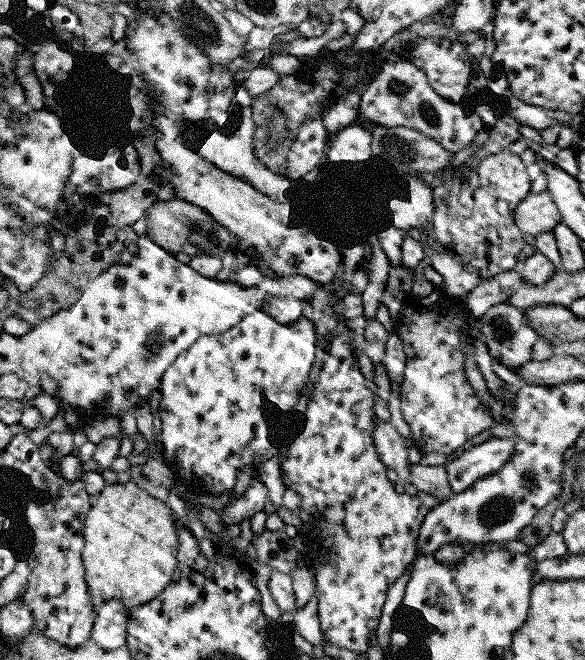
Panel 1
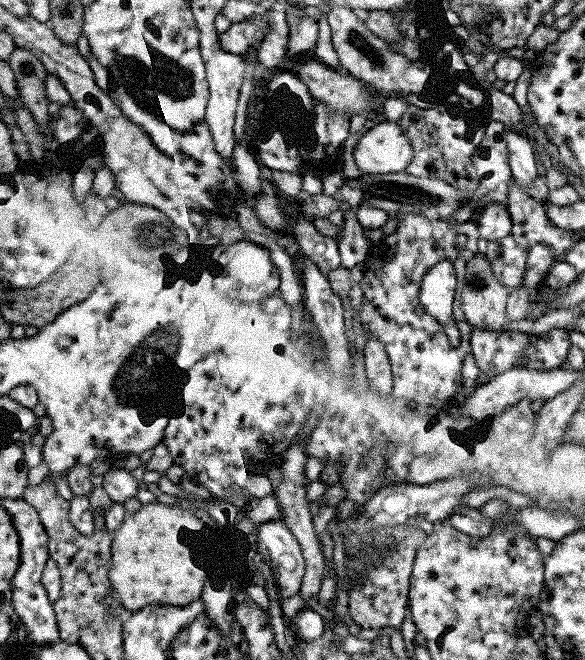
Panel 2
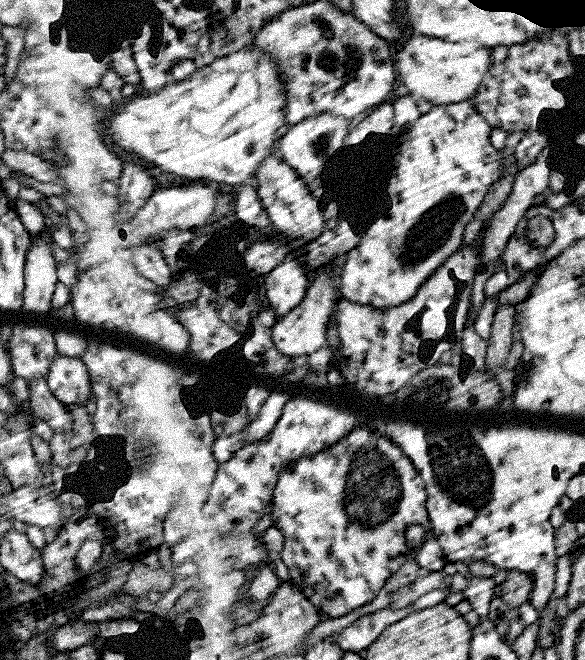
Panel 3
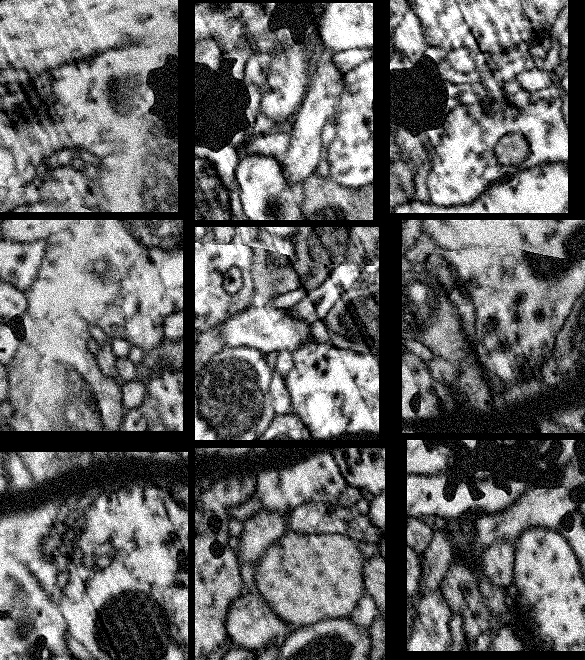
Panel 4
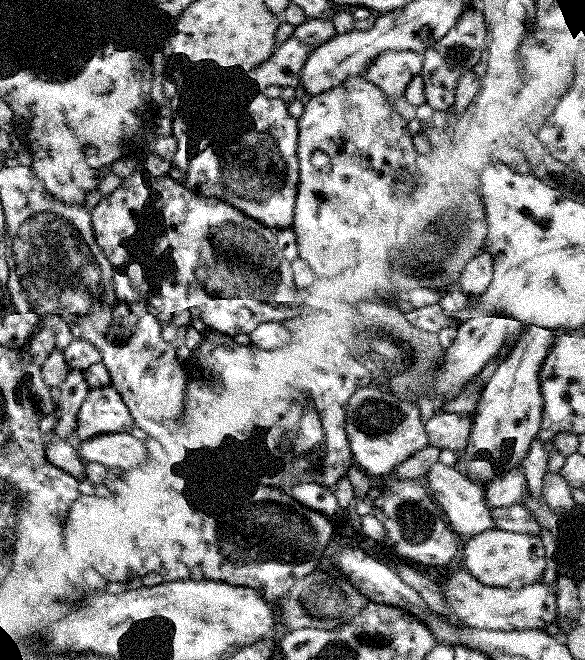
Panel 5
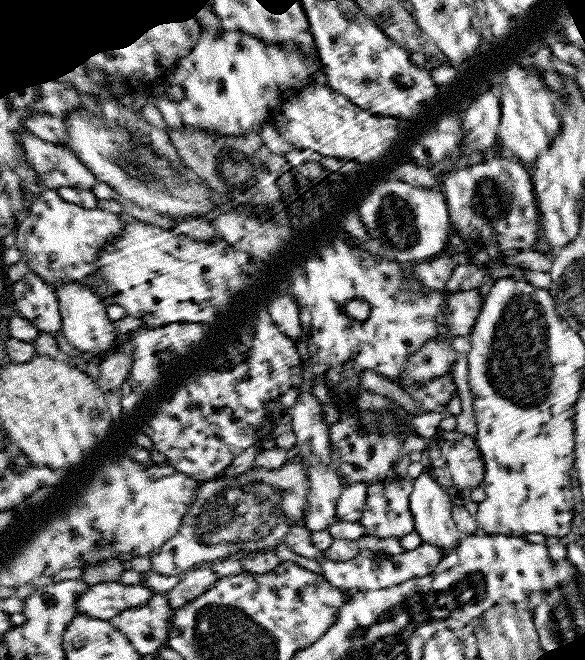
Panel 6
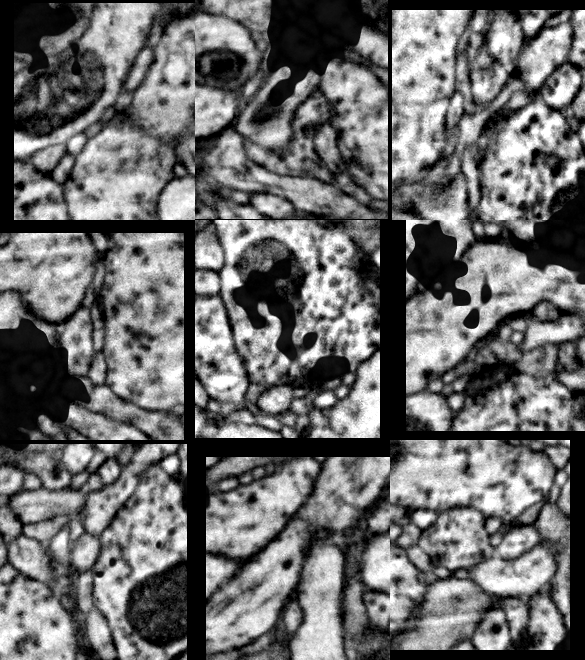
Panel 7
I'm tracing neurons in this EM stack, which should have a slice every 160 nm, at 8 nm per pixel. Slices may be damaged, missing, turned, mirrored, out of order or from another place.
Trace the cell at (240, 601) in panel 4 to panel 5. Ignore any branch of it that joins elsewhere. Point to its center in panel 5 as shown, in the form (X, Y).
(167, 0)

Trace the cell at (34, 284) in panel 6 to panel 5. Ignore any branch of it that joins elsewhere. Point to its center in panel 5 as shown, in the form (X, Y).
(281, 69)

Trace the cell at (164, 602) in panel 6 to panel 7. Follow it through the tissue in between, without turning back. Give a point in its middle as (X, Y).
(505, 40)

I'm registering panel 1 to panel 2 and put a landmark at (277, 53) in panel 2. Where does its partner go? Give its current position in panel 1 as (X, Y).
(326, 92)

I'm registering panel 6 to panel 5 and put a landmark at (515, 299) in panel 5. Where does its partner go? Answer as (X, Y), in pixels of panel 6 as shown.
(307, 112)

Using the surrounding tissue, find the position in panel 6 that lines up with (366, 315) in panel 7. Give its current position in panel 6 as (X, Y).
(220, 442)

